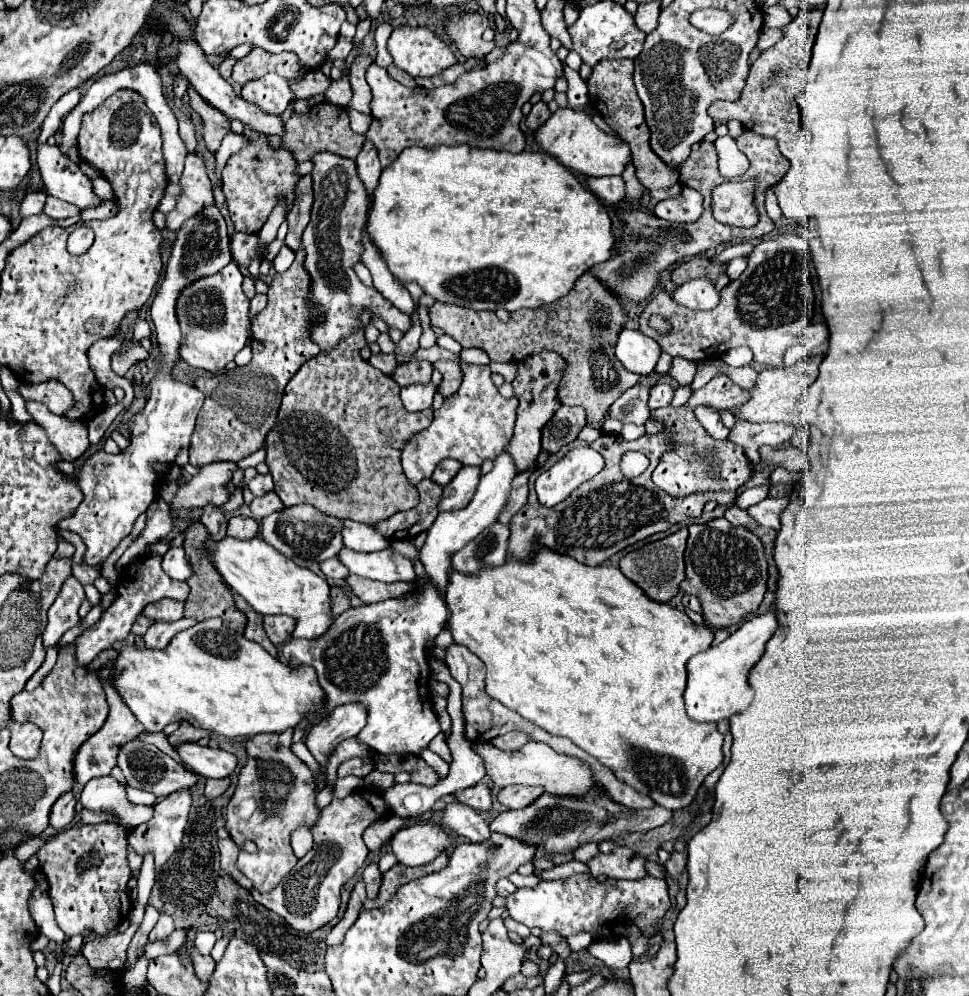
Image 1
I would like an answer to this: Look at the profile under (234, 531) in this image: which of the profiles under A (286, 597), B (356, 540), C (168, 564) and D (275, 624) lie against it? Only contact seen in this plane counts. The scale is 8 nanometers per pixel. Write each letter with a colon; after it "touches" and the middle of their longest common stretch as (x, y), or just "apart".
A: touches (241, 539)
B: apart
C: apart
D: apart

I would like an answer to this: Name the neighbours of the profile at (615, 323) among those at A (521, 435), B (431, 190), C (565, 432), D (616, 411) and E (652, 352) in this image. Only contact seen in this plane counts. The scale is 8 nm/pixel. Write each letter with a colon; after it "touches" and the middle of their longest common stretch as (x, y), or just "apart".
A: touches (562, 371)
B: touches (552, 301)
C: touches (578, 406)
D: touches (621, 396)
E: touches (618, 359)

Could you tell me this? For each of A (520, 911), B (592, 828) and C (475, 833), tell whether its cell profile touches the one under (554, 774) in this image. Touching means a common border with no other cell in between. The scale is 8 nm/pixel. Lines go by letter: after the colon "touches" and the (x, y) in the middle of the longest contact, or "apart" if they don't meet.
A: apart
B: touches (569, 796)
C: apart

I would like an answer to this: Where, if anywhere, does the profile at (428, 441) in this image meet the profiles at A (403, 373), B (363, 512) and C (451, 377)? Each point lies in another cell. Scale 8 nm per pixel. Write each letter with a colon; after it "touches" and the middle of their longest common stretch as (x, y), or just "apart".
A: apart
B: touches (405, 446)
C: touches (460, 383)

